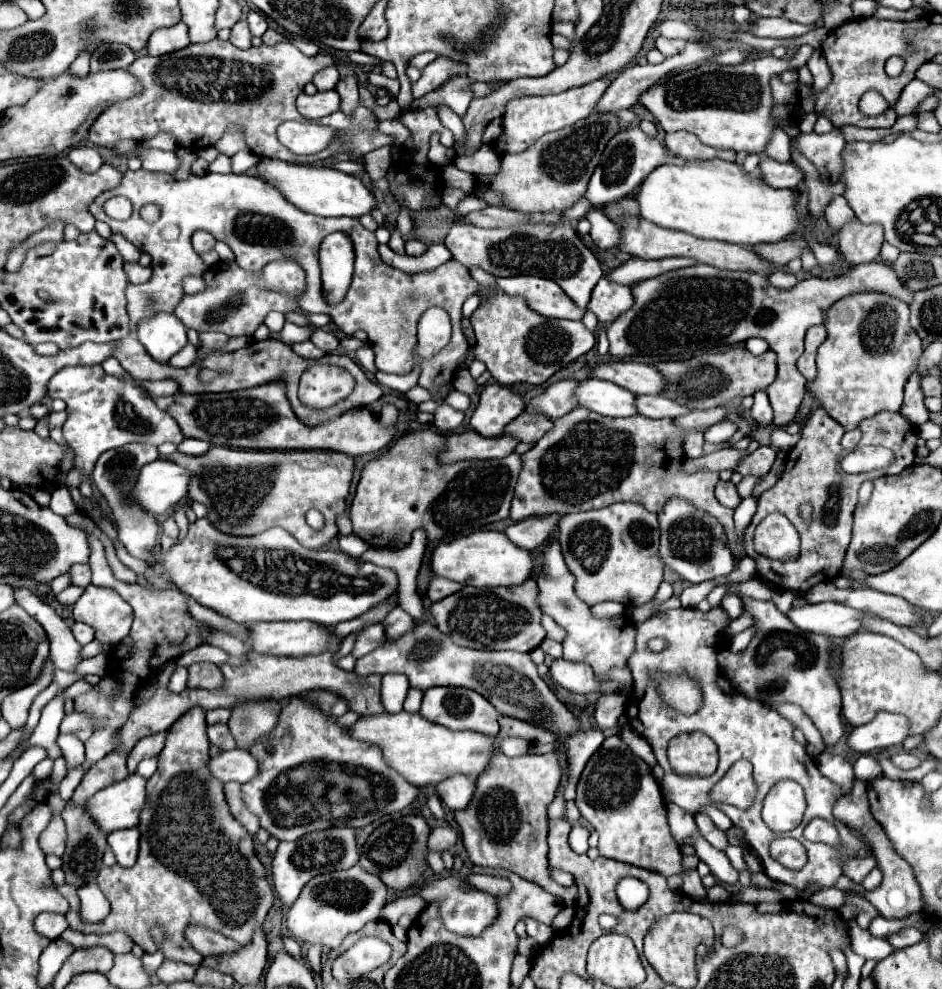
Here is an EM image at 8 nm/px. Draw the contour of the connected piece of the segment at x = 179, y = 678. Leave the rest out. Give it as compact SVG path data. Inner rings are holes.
M177 666L169 684L167 684L167 690L171 692L183 692L187 688L187 668L185 666Z

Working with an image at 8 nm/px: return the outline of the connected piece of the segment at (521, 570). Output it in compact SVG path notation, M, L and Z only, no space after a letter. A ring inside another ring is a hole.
M479 530L449 542L439 542L429 556L429 568L435 576L467 586L515 586L533 572L533 556L509 542L503 532Z

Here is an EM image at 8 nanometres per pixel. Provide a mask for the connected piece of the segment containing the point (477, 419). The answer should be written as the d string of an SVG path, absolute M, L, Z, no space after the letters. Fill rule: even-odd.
M497 382L485 384L481 390L481 402L471 416L471 428L481 436L501 436L503 428L517 418L525 408L523 398Z

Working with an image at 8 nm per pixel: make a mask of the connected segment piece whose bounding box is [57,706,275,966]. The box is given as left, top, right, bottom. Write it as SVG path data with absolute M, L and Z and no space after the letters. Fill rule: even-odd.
M197 706L167 730L165 746L159 754L159 768L147 780L147 806L139 822L141 850L137 864L133 868L105 866L97 874L97 884L111 902L111 914L97 924L81 922L75 886L57 886L69 902L65 918L71 930L83 934L125 932L145 952L159 948L165 958L191 966L201 964L201 954L183 938L183 928L197 924L197 918L203 918L203 926L239 944L251 940L253 928L265 920L275 898L265 868L253 852L253 838L231 818L223 798L223 784L211 778L205 766L207 758L205 710ZM153 924L165 926L165 940L159 946L149 938Z

